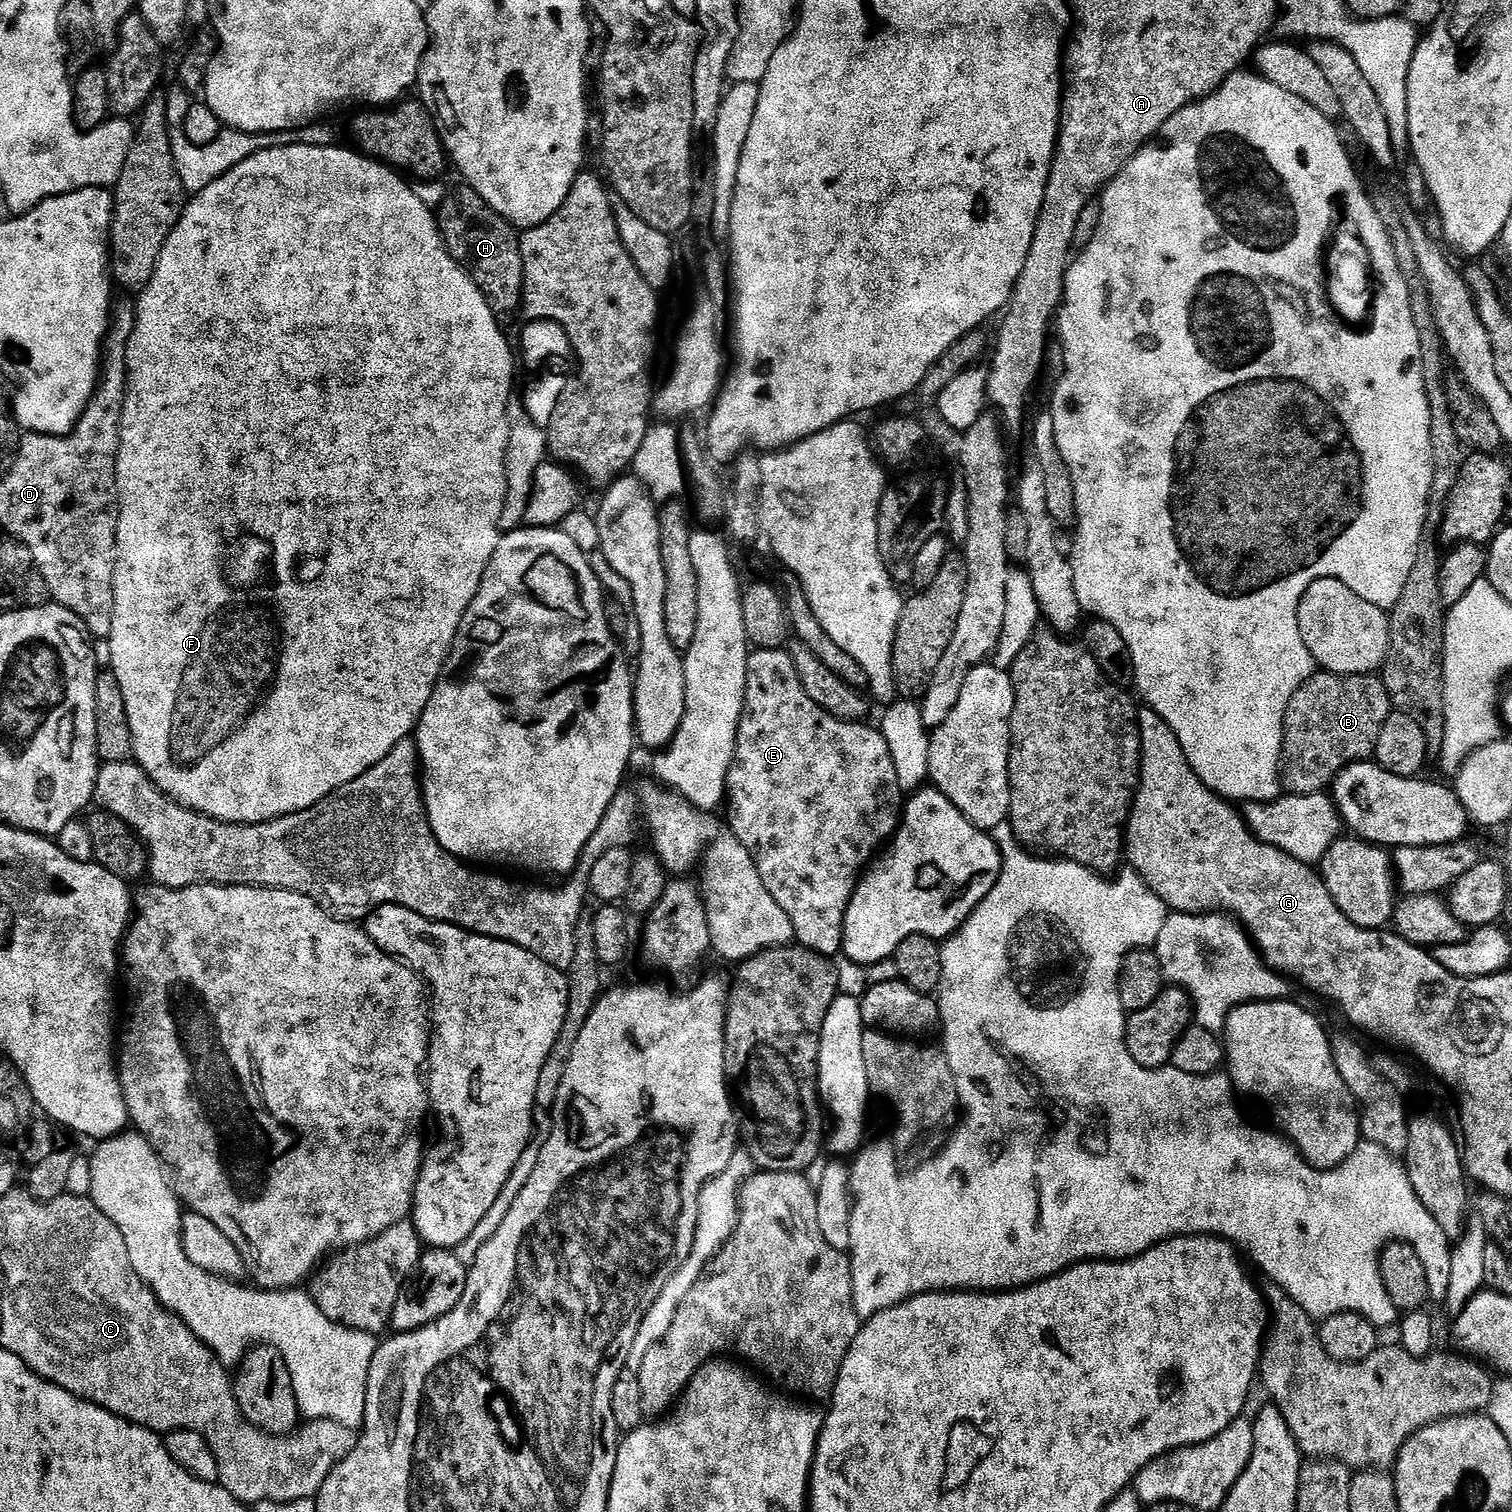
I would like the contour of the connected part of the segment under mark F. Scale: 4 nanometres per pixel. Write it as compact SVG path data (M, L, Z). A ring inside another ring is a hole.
M295 144L295 145L294 145L294 146L282 146L282 147L281 147L281 148L271 148L271 149L270 149L270 150L262 150L262 151L261 151L261 152L259 152L259 153L258 153L258 154L254 154L254 155L253 155L253 156L251 156L251 157L250 157L250 159L249 159L249 160L247 160L247 161L246 161L246 162L242 162L242 163L241 163L241 164L239 164L239 165L238 165L238 166L234 166L234 167L233 167L233 168L231 168L231 170L229 170L229 171L228 171L228 173L226 173L226 174L225 174L225 176L223 176L223 177L222 177L222 178L218 178L218 179L217 179L217 180L216 180L216 181L215 181L215 182L214 182L214 183L213 183L213 184L211 184L211 185L210 185L210 186L206 186L206 187L205 187L205 188L203 188L203 190L201 190L201 191L200 191L200 192L198 192L198 193L195 193L195 195L193 195L193 196L192 196L192 197L191 197L191 199L189 199L189 200L188 200L188 201L187 201L187 203L186 203L186 205L184 205L184 212L183 212L183 213L182 213L182 214L181 214L181 216L180 216L180 220L179 220L179 221L178 221L178 222L177 222L177 224L176 224L176 225L175 225L175 226L173 226L173 230L172 230L172 233L170 233L170 234L169 234L169 236L168 236L168 237L167 237L167 238L166 238L166 242L165 242L165 245L164 245L164 246L162 246L162 250L161 250L161 254L160 254L160 256L159 256L159 257L158 257L158 258L157 258L157 264L156 264L156 268L155 268L155 270L153 270L153 277L152 277L152 278L150 278L150 282L149 282L149 284L148 284L148 285L146 285L146 287L145 287L145 288L144 288L144 290L143 290L143 291L141 291L141 292L140 292L140 293L139 293L139 296L138 296L138 299L137 299L137 300L136 300L136 321L135 321L135 322L134 322L134 334L130 334L130 342L129 342L129 343L128 343L128 349L127 349L127 350L126 350L126 362L127 362L127 363L128 363L128 393L127 393L127 394L126 394L126 402L125 402L125 403L124 403L124 409L123 409L123 410L122 410L122 418L121 418L121 419L120 419L120 449L119 449L119 450L118 450L118 458L117 458L117 459L116 459L116 494L117 494L117 497L118 497L118 511L117 511L117 514L116 514L116 565L115 565L115 566L114 566L114 626L113 626L113 627L112 627L112 633L111 633L111 634L109 634L109 635L108 635L108 638L107 638L107 639L108 639L108 642L109 642L109 644L110 644L110 649L111 649L111 657L112 657L112 659L113 659L113 664L112 664L112 666L111 666L111 669L110 669L110 671L112 671L112 672L113 672L113 673L114 673L114 675L115 675L115 676L116 676L116 677L117 677L117 678L118 678L118 686L122 686L122 698L126 698L126 718L127 718L127 719L128 719L128 721L129 721L129 722L130 722L130 734L131 734L131 735L132 735L132 754L133 754L133 757L134 757L134 760L135 760L135 763L137 763L137 764L139 764L139 766L140 766L140 768L141 768L141 770L142 770L142 771L143 771L143 772L145 772L145 774L146 774L146 775L147 775L147 776L148 776L148 777L150 777L150 778L151 778L151 780L152 780L152 781L153 781L153 782L154 782L154 786L155 786L155 787L156 787L156 788L157 788L157 789L158 789L158 790L160 790L160 791L161 791L161 792L162 792L162 794L166 794L166 795L167 795L167 796L168 796L168 797L170 797L170 798L171 798L171 800L172 800L172 803L173 803L173 804L181 804L181 805L182 805L182 806L183 806L183 807L184 807L184 808L189 808L189 809L190 809L190 810L194 810L194 811L195 811L195 812L197 812L197 813L198 813L198 814L202 814L202 815L203 815L203 816L209 816L209 817L210 817L210 818L214 818L214 819L215 819L215 820L221 820L221 821L222 821L222 822L226 822L226 823L227 823L227 824L261 824L261 823L262 823L262 822L270 822L270 821L271 821L271 820L277 820L277 819L278 819L278 818L282 818L282 817L283 817L283 816L289 816L289 815L290 815L290 814L298 814L298 813L299 813L299 812L301 812L301 811L302 811L302 810L310 810L310 806L314 806L314 805L315 805L315 804L317 804L317 803L318 803L318 802L322 802L322 801L323 801L323 800L324 800L324 799L326 799L326 797L327 797L327 796L329 796L329 795L330 795L330 794L334 794L334 793L335 793L335 792L336 792L336 791L337 791L337 790L338 790L338 789L339 789L339 788L341 788L341 787L342 787L342 786L346 786L346 785L347 785L347 784L349 784L349 783L350 783L350 782L354 782L354 778L362 778L362 774L366 774L366 770L370 770L370 766L378 766L378 762L382 762L382 758L386 758L386 754L390 754L390 750L394 750L394 746L398 746L398 742L402 742L402 741L403 741L403 740L406 740L406 739L409 739L409 737L411 737L411 736L412 736L412 735L413 735L413 733L415 733L415 731L416 731L416 724L417 724L417 723L418 723L418 721L419 721L419 720L420 720L420 719L421 719L421 718L422 718L422 714L423 714L423 713L424 713L424 711L425 711L425 710L426 710L426 702L430 702L430 698L431 698L431 697L432 697L432 695L433 695L433 694L434 694L434 690L435 690L435 689L436 689L436 683L437 683L437 682L439 682L439 680L440 680L440 678L441 678L441 675L442 675L442 673L443 673L443 672L444 672L444 671L445 671L445 668L444 668L444 663L446 663L446 662L447 662L447 663L449 663L449 660L450 660L450 653L451 653L451 651L452 651L452 643L454 643L454 642L455 642L455 641L456 641L456 640L457 640L457 638L458 638L458 637L459 637L459 635L460 635L460 623L461 623L461 622L462 622L462 618L463 618L463 617L464 617L464 615L465 615L465 614L466 614L466 610L467 610L467 609L468 609L468 607L469 607L469 606L470 606L470 602L474 602L474 598L475 598L475 597L476 597L476 595L477 595L477 594L478 594L478 590L479 590L479 589L480 589L480 587L481 587L481 586L482 586L482 578L483 578L483 577L484 577L484 575L485 575L485 574L486 574L486 570L487 570L487 569L488 569L488 563L489 563L489 562L490 562L490 558L494 558L494 550L495 550L495 549L496 549L496 547L497 547L497 546L498 546L498 542L499 542L499 541L500 541L500 538L501 538L501 535L502 535L502 533L501 533L501 531L500 531L500 519L501 519L501 518L502 518L502 506L503 506L503 505L504 505L504 503L505 503L505 502L506 502L506 450L507 450L507 449L508 449L508 443L509 443L509 442L510 442L510 426L509 426L509 425L508 425L508 404L509 404L509 403L510 403L510 402L511 402L511 400L513 400L513 398L514 398L514 392L512 392L512 379L514 379L514 378L515 378L515 376L516 376L516 366L517 366L517 367L518 367L518 360L517 360L517 357L516 357L516 356L515 356L515 355L514 355L514 348L513 348L513 345L512 345L512 348L511 348L511 346L510 346L510 345L508 345L508 340L507 340L507 338L506 338L506 337L504 337L504 332L505 332L505 329L504 329L504 328L503 328L503 327L502 327L502 326L501 326L501 325L500 325L500 324L499 324L499 323L498 323L498 321L496 321L496 316L495 316L495 314L493 314L493 313L492 313L492 311L491 311L491 310L490 310L490 306L489 306L489 305L488 305L488 299L487 299L487 298L485 298L485 296L484 296L484 295L483 295L483 294L482 294L482 290L481 290L481 289L480 289L480 287L478 287L478 285L476 285L476 284L475 284L475 282L473 282L473 280L472 280L472 277L471 277L471 276L469 276L469 275L468 275L468 273L467 273L467 272L465 272L465 271L464 271L464 268L463 268L463 267L462 267L462 266L461 266L461 264L460 264L460 263L458 263L458 262L457 262L457 260L455 260L455 258L454 258L454 257L453 257L453 256L452 256L452 255L450 255L450 254L449 254L449 253L448 253L448 248L447 248L447 246L445 246L445 244L444 244L444 240L443 240L443 239L442 239L442 237L441 237L441 236L440 236L440 225L439 225L439 223L438 223L438 220L437 220L437 217L436 217L436 216L435 216L435 215L434 215L434 212L433 212L433 209L430 209L430 208L428 208L428 207L427 207L427 206L425 206L425 204L424 204L424 203L423 203L423 202L422 202L422 198L418 198L418 194L417 194L417 193L416 193L416 190L415 190L415 187L413 187L413 185L412 185L412 184L411 184L411 183L410 183L410 184L409 184L409 185L408 185L408 184L407 184L407 182L408 182L408 183L409 183L409 181L408 181L408 180L407 180L407 179L405 179L405 177L404 177L404 176L403 176L403 175L401 175L401 173L400 173L400 172L399 172L399 171L396 171L396 170L393 170L393 169L391 169L391 168L389 168L389 167L388 167L388 165L386 165L386 164L382 164L382 163L380 163L380 161L379 161L379 160L373 160L373 159L372 159L372 157L370 157L370 156L365 156L365 155L363 155L363 154L361 154L361 153L360 153L360 152L359 152L359 151L356 151L356 150L353 150L353 149L352 149L352 148L351 148L351 147L349 147L349 148L350 148L350 149L348 149L348 148L340 148L340 147L341 147L341 146L333 146L333 147L331 147L331 148L319 148L319 147L318 147L318 146L298 146L298 145L297 145L297 144Z

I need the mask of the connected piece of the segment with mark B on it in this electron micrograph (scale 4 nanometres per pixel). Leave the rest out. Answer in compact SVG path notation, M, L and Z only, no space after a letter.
M1317 671L1298 689L1284 719L1284 741L1280 751L1280 783L1285 793L1294 796L1313 796L1331 789L1336 776L1351 764L1368 762L1375 757L1378 734L1386 718L1394 711L1390 694L1381 677L1376 674L1366 676L1339 676L1333 672Z

